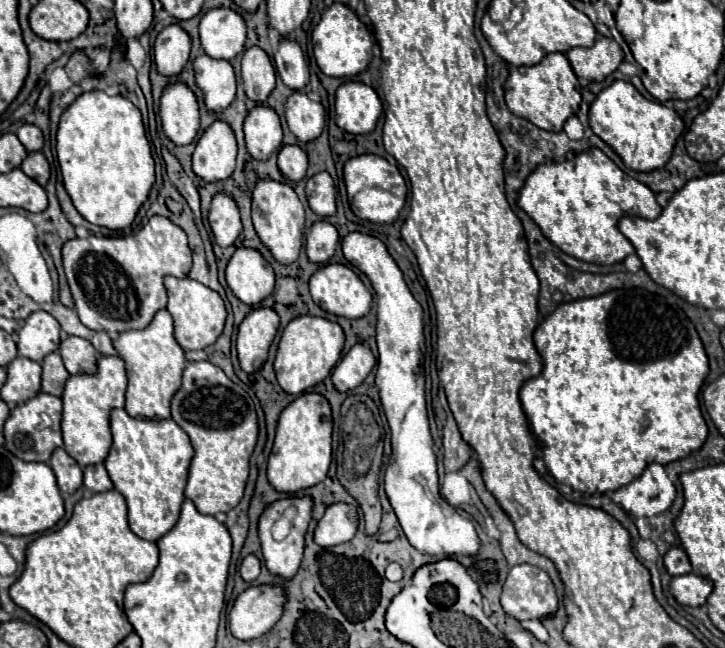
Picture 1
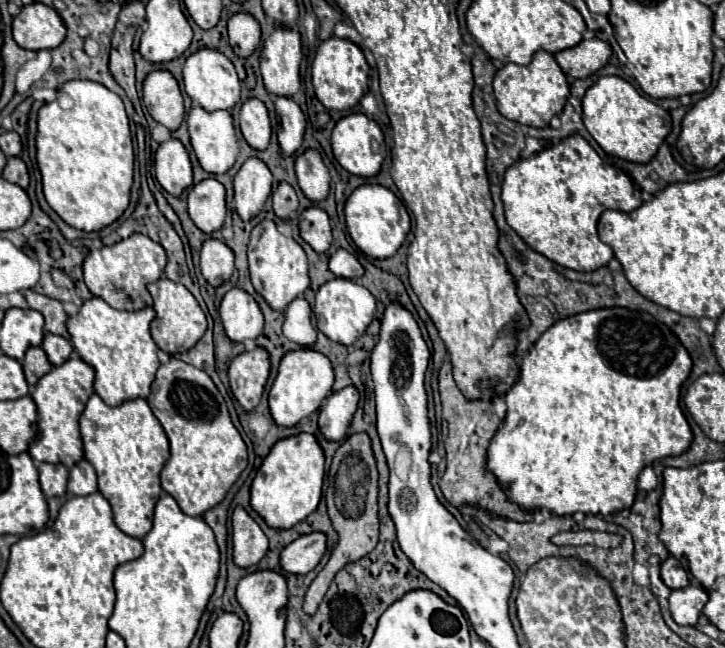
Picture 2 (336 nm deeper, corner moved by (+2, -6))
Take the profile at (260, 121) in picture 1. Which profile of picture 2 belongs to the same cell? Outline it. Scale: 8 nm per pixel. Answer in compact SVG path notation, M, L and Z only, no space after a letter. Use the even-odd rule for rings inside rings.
M248 158L234 176L234 202L236 212L244 222L250 222L264 208L270 196L272 174L258 158Z

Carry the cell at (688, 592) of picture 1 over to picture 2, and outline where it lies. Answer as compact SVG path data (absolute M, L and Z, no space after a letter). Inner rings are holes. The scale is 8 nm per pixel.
M686 586L680 590L672 590L670 614L674 622L680 626L696 626L706 602L708 602L708 594L702 588Z

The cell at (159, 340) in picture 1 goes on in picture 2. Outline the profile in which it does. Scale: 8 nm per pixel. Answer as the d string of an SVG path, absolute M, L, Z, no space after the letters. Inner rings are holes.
M92 296L84 300L74 316L68 316L66 328L70 342L80 358L94 368L94 392L110 406L118 406L124 400L146 398L150 384L158 370L158 346L150 336L150 322L154 320L154 308L142 308L136 312L114 310L102 298Z

